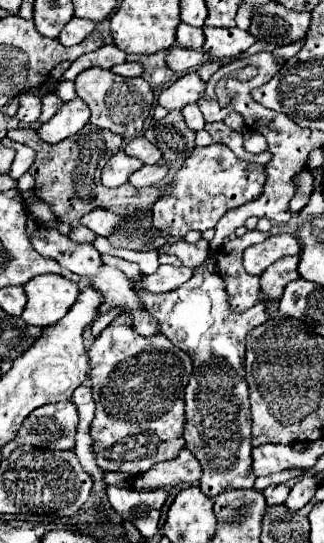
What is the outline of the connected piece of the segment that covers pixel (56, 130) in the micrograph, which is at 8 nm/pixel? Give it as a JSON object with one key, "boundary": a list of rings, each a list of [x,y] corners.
{"boundary":[[[75,97],[73,101],[63,103],[61,109],[47,123],[43,123],[37,133],[45,143],[59,143],[75,135],[87,121],[89,121],[89,107],[83,103],[83,99]]]}

